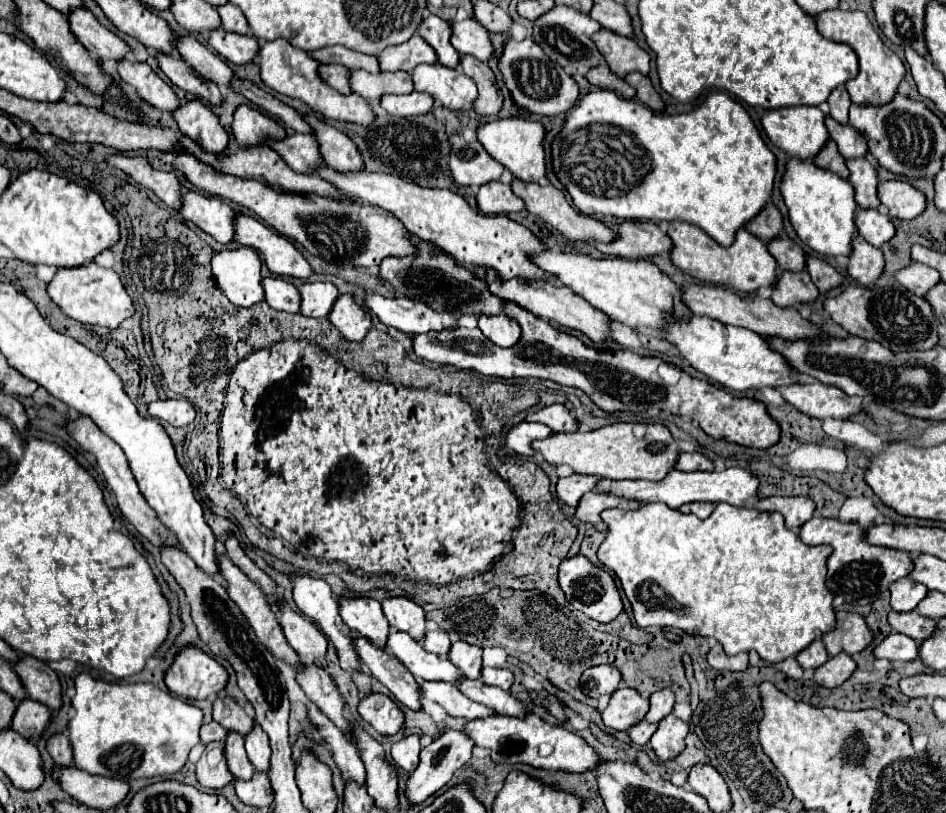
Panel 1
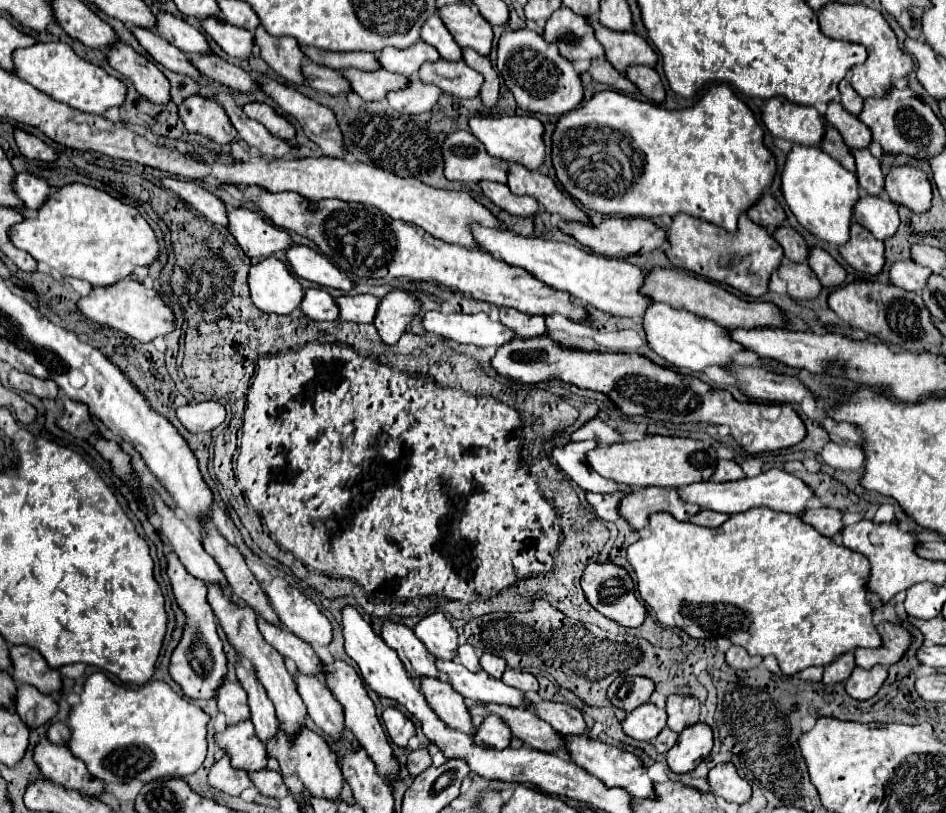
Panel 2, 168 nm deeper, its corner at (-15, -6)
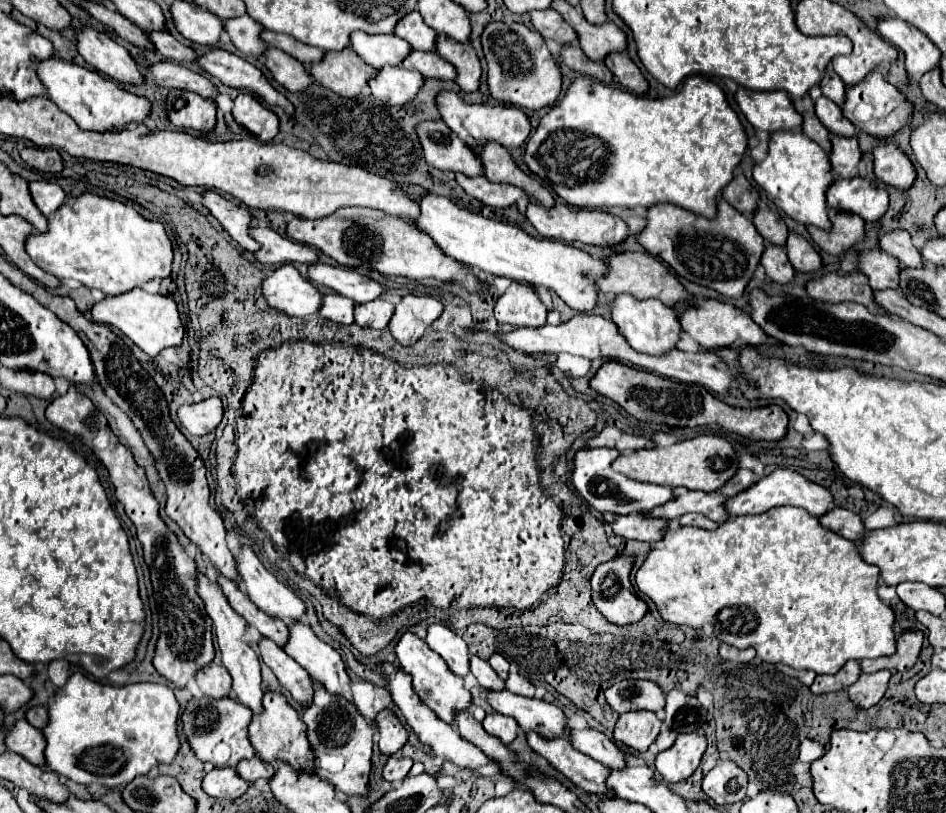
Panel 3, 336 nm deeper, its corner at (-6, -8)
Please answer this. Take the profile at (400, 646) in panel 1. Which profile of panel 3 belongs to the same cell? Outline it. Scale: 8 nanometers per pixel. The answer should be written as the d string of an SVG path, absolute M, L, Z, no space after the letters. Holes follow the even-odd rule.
M487 689L483 693L493 711L513 717L523 731L535 729L537 733L543 733L543 737L567 737L567 721L559 707L535 697L513 695L507 689Z

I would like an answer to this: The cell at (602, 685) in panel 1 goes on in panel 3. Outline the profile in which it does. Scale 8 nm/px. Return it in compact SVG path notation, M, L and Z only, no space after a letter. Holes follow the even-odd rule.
M623 679L605 691L609 707L617 713L627 711L659 711L665 705L663 691L653 681L641 679Z

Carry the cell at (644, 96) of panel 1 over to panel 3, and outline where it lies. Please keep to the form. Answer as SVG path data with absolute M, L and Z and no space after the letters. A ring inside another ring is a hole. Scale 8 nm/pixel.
M611 53L611 57L605 59L605 65L611 69L615 79L623 87L627 87L629 91L633 91L637 95L647 93L647 89L649 89L647 79L643 77L641 69L631 61L631 57L627 53Z

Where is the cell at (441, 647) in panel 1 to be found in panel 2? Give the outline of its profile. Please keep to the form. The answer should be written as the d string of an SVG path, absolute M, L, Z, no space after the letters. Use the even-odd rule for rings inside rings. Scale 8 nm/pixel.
M464 643L464 645L458 647L458 661L460 661L464 667L468 667L470 671L482 671L482 667L480 667L480 657L474 653L474 647L468 645L468 643Z

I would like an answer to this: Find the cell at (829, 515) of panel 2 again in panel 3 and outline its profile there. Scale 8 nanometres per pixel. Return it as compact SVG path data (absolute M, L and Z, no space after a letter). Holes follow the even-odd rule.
M833 507L825 515L821 515L819 523L825 529L835 531L837 535L841 535L841 537L845 537L849 541L857 541L865 531L863 521L861 521L861 517L857 513L847 511L847 509L839 509L839 507Z

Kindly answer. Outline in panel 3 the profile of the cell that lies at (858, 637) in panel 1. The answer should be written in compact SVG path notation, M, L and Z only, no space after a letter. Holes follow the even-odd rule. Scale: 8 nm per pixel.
M897 631L895 633L895 641L897 641L897 651L889 657L877 657L877 659L861 659L861 671L863 673L875 673L881 669L889 669L889 671L907 671L915 665L917 655L921 651L921 643L923 643L923 631Z

